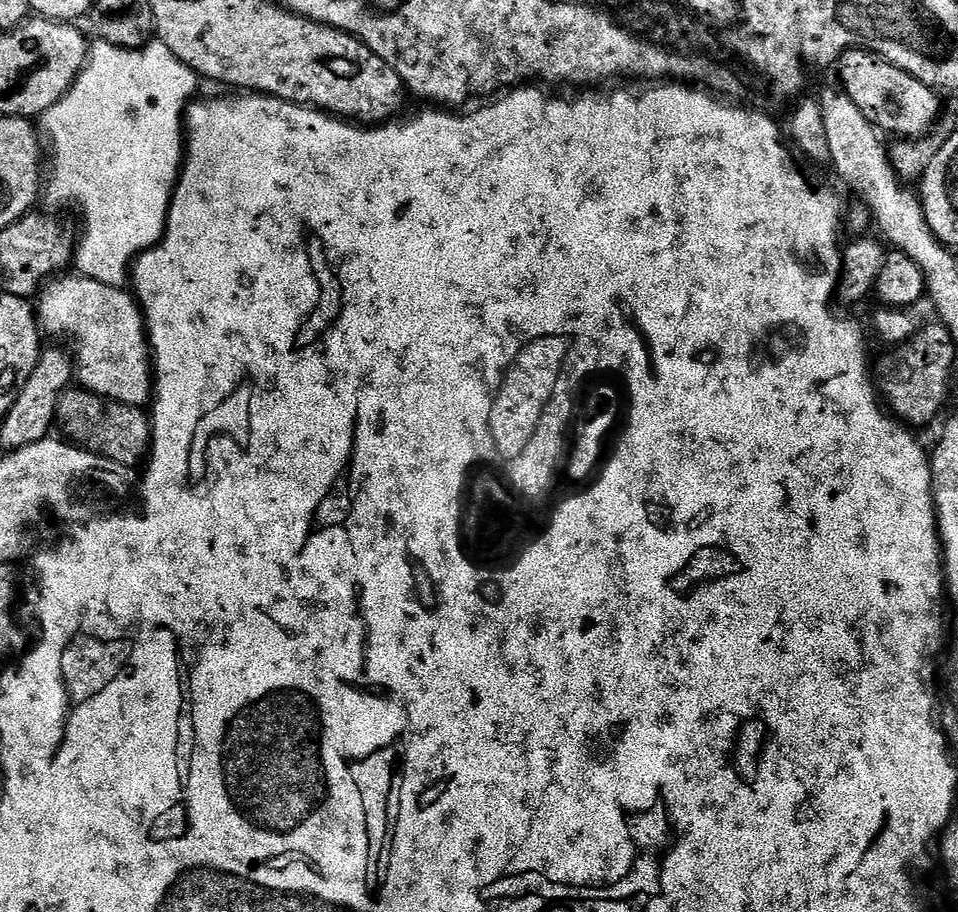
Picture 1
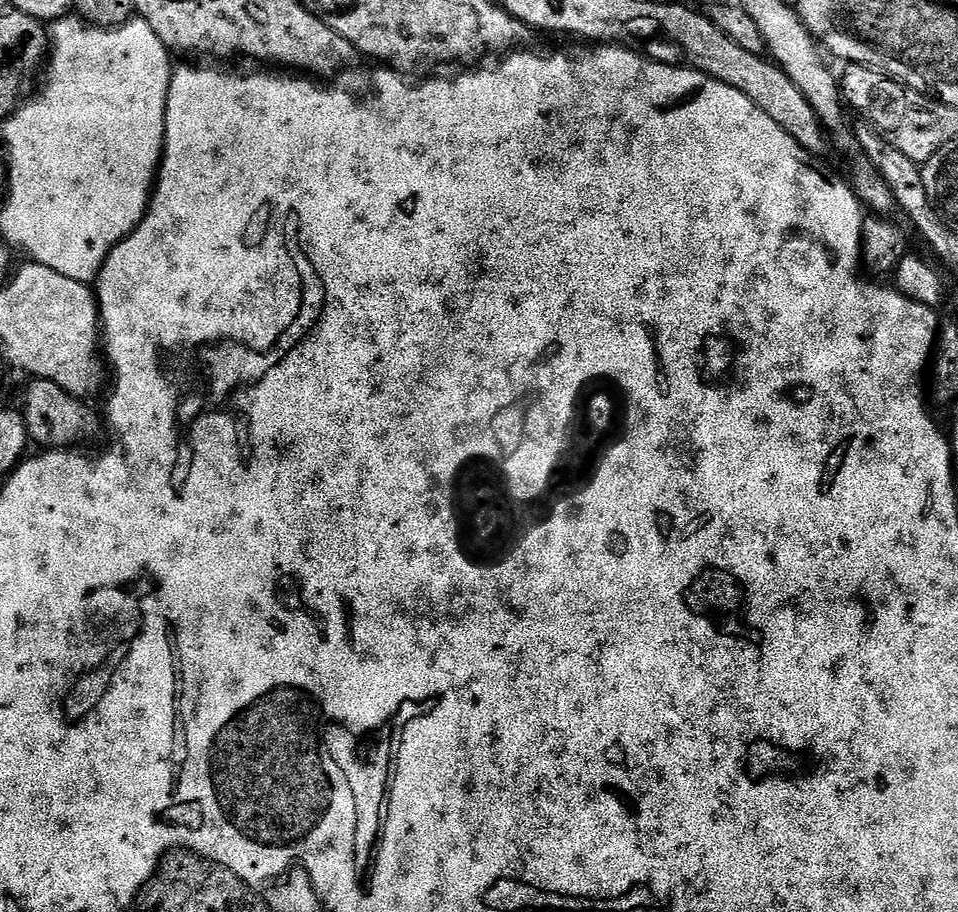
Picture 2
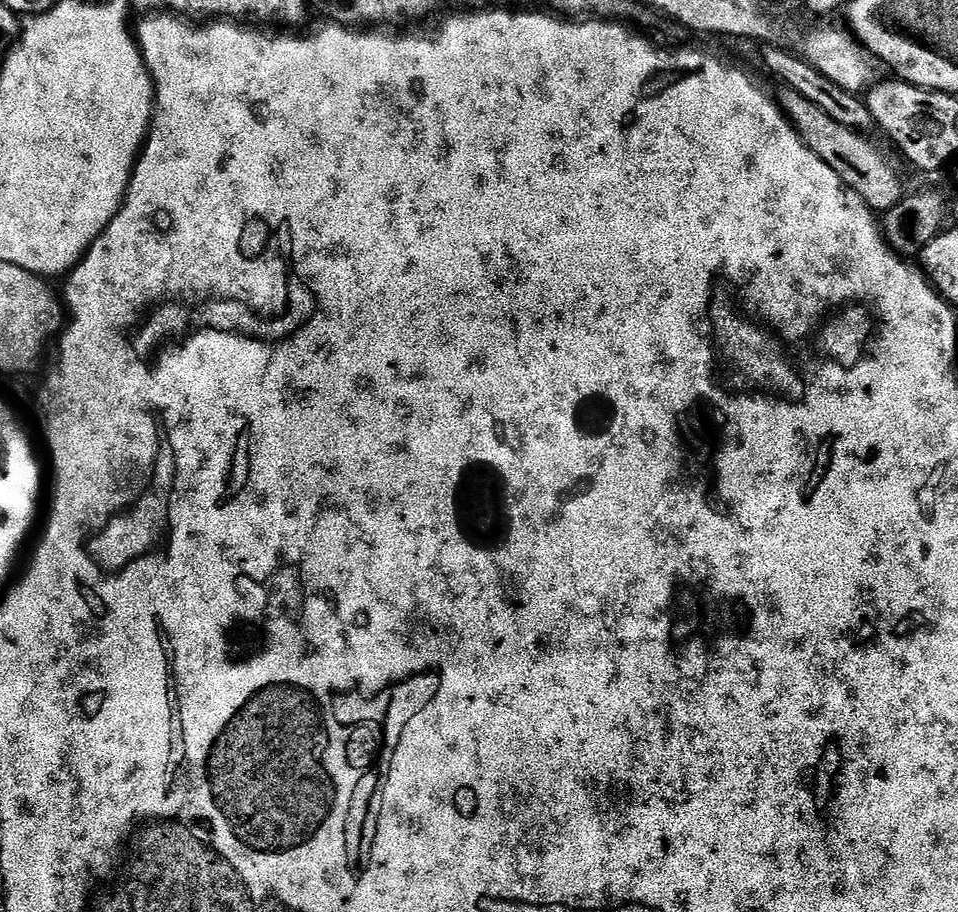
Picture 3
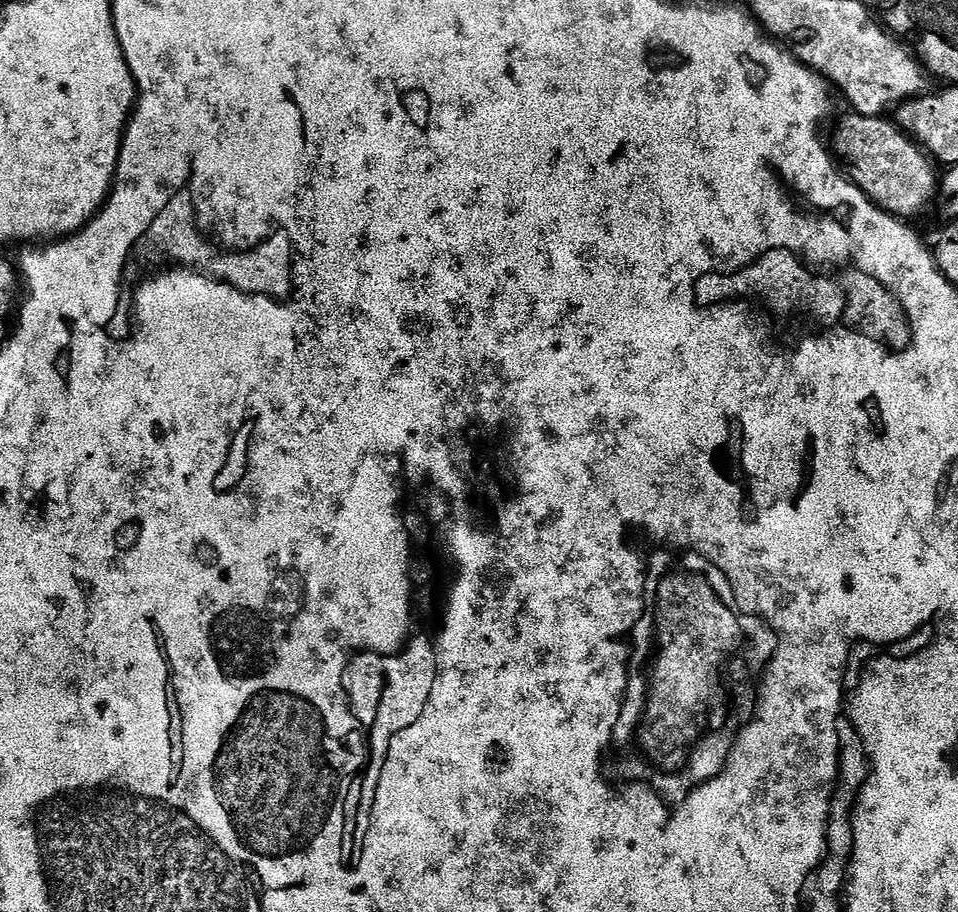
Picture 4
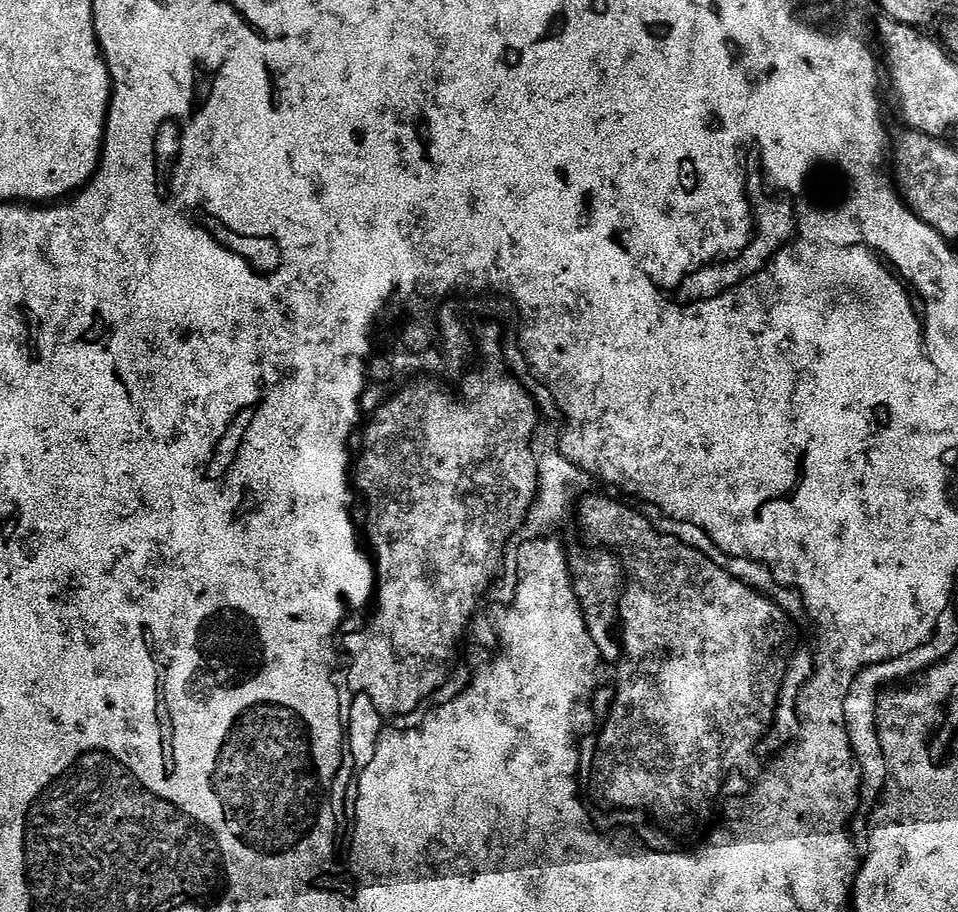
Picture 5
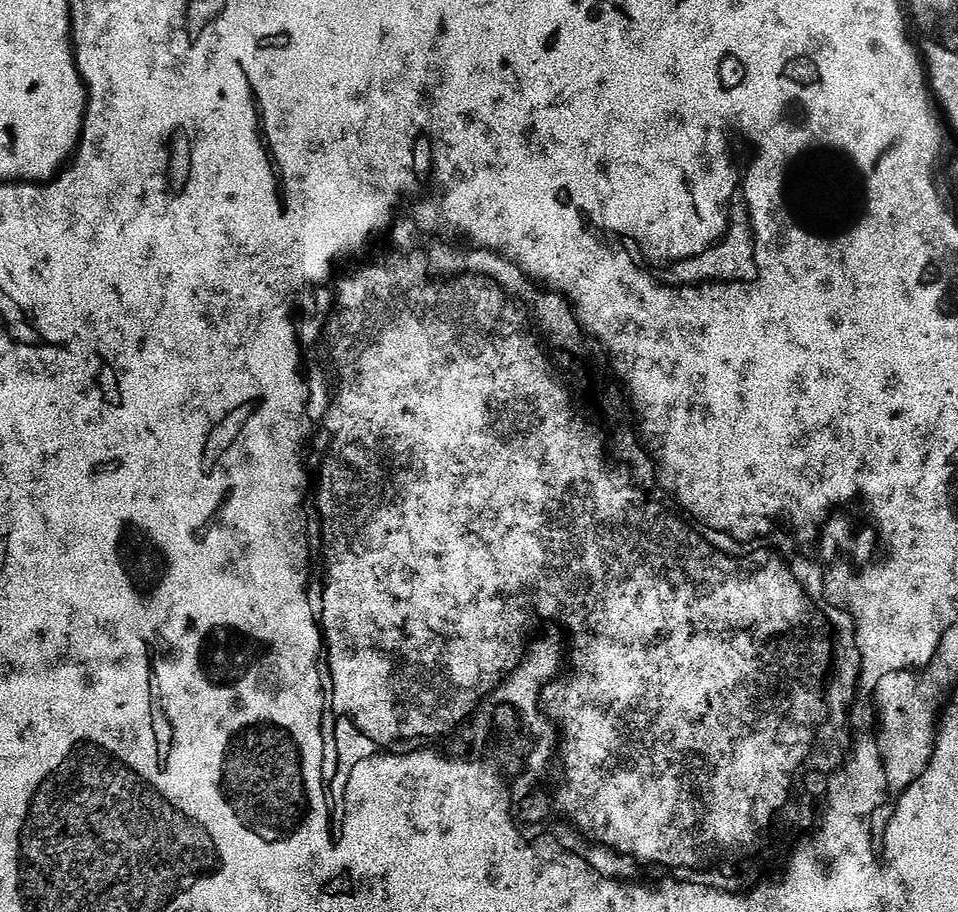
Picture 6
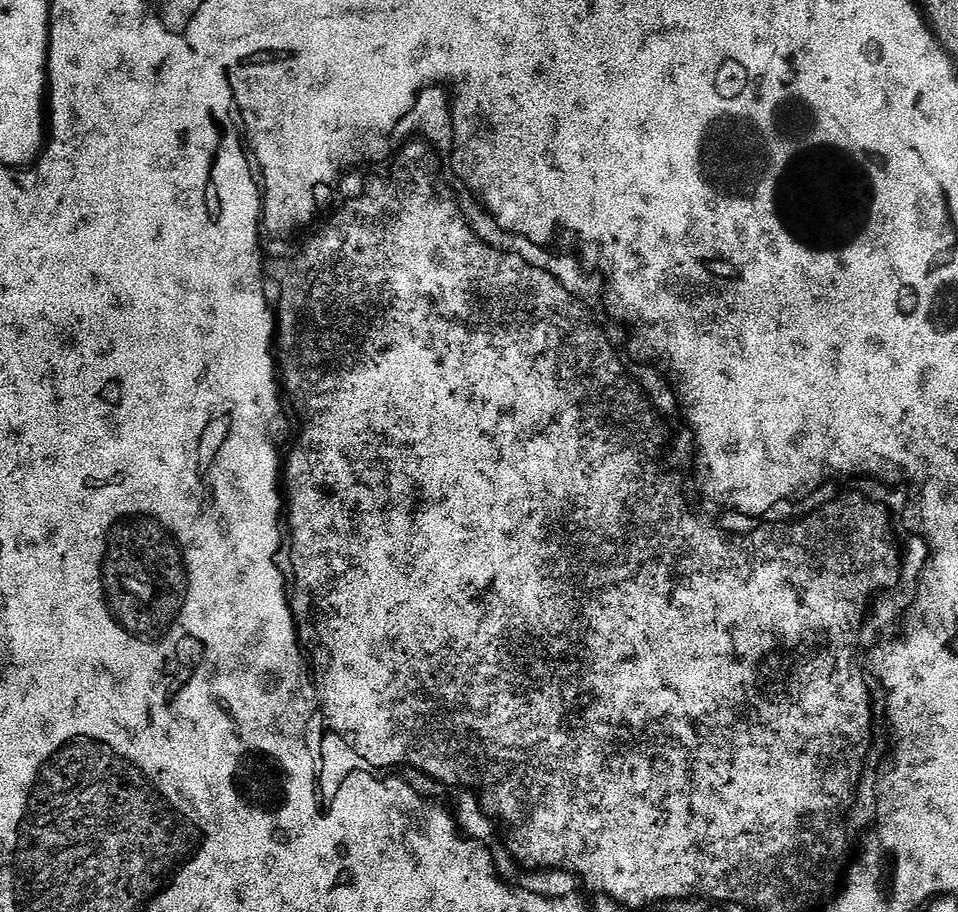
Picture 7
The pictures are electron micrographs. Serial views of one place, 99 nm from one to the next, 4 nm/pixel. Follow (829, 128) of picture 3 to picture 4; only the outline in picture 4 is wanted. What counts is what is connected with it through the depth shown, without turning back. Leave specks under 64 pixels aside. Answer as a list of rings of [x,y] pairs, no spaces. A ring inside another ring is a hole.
[[[848,114],[836,128],[834,152],[841,161],[844,159],[848,163],[848,179],[857,184],[883,212],[888,212],[891,216],[920,216],[927,210],[928,203],[937,199],[937,165],[923,147],[891,119]]]

